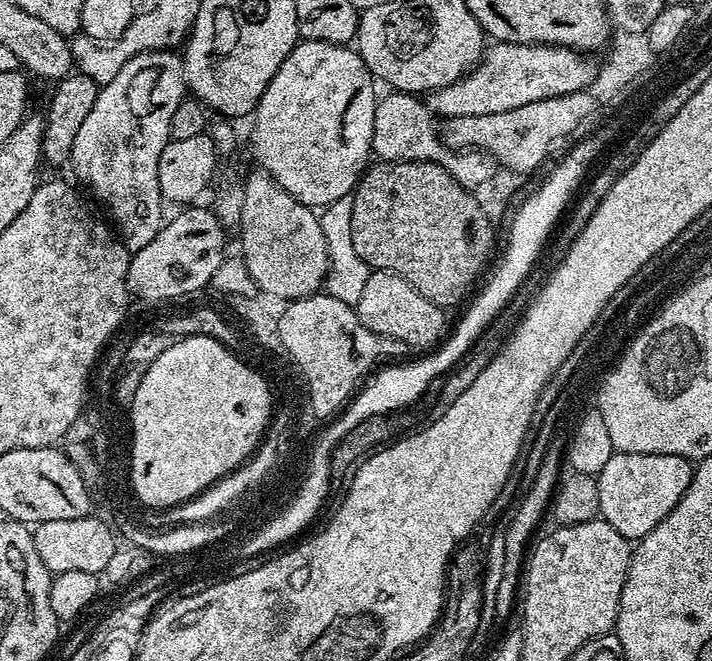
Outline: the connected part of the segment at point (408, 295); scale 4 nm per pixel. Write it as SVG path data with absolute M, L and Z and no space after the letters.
M369 271L362 286L362 298L358 298L354 307L358 318L367 328L383 336L406 342L412 350L431 349L445 335L445 309L430 302L430 298L422 298L422 294L418 294L418 290L410 286L410 282L406 282L401 276L395 276L393 272Z

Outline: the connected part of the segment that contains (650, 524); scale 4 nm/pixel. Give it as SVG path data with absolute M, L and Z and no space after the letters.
M613 451L610 462L606 462L606 466L602 466L602 470L596 476L600 516L629 542L640 540L646 534L650 534L650 530L654 530L654 526L658 526L658 522L662 522L666 514L674 510L674 506L678 506L682 494L686 494L690 486L693 471L693 461L678 454L634 454Z

